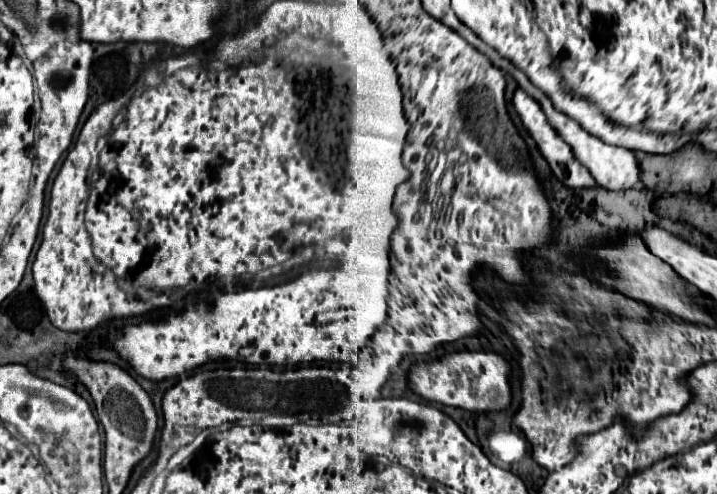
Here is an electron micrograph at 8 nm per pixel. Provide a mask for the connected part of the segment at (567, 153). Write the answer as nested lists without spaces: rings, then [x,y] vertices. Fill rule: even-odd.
[[[517,89],[515,95],[513,95],[513,107],[515,107],[517,115],[521,117],[521,123],[525,125],[525,129],[529,131],[529,135],[535,139],[535,143],[537,143],[541,155],[547,159],[547,163],[549,163],[553,175],[555,175],[563,185],[567,185],[567,187],[595,187],[595,185],[597,185],[595,179],[589,175],[589,171],[585,171],[585,167],[581,167],[581,163],[577,163],[577,159],[575,159],[573,153],[571,153],[571,147],[569,147],[569,145],[557,135],[557,131],[549,125],[545,113],[541,111],[539,103],[537,103],[533,97],[529,97],[523,89]]]

